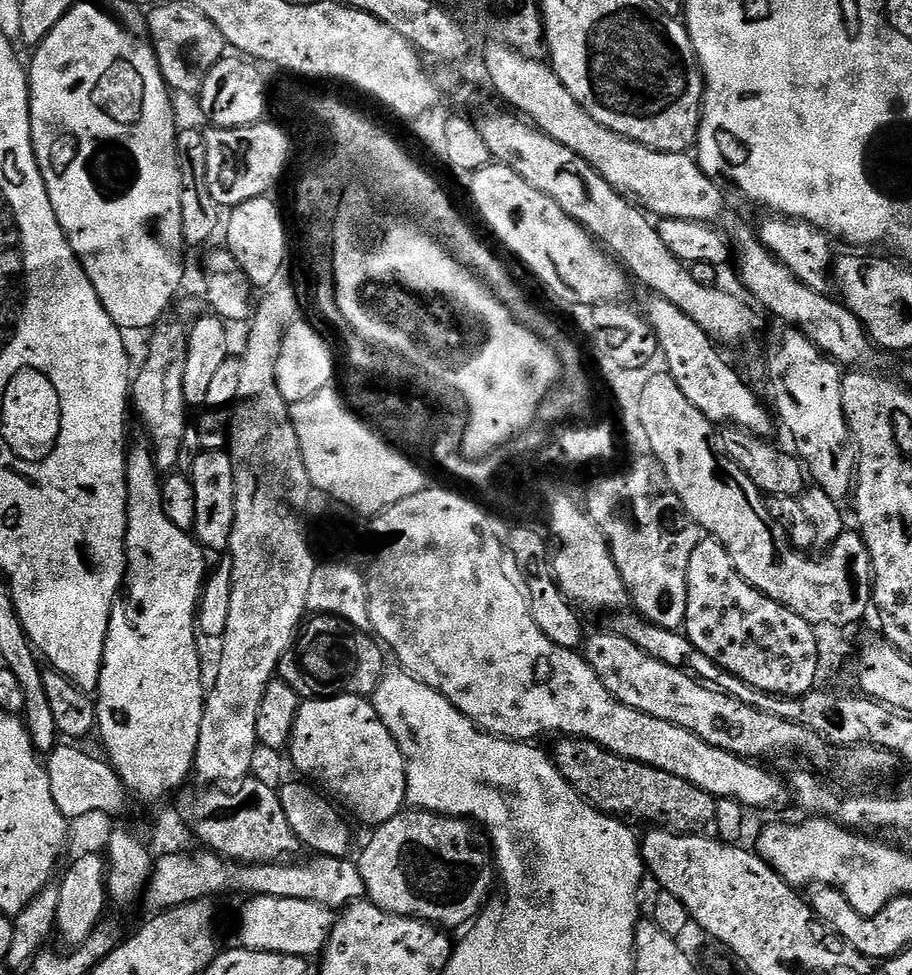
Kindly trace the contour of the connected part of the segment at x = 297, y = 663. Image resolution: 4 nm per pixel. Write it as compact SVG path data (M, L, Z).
M313 615L303 625L290 651L282 658L278 669L279 679L294 686L301 698L371 697L376 687L370 684L368 678L368 644L373 642L370 642L370 634L365 629L355 628L337 616Z

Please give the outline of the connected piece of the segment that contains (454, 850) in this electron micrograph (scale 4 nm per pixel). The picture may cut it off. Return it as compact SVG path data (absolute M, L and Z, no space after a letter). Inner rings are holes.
M401 810L397 816L390 818L390 822L379 825L375 829L376 832L368 840L368 845L361 850L358 855L358 863L360 873L362 874L362 882L367 899L377 904L382 910L386 910L395 916L409 916L415 920L426 920L430 924L435 924L444 930L453 930L452 928L463 929L465 926L471 925L472 921L480 915L485 904L488 903L493 891L494 885L498 880L498 873L494 863L494 856L490 848L490 840L487 835L473 821L458 816L442 816L439 812L422 812L419 810Z

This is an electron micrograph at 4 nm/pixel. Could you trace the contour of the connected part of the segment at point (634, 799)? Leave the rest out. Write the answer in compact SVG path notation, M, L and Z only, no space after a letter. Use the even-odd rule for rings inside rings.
M577 736L557 739L555 744L556 749L551 749L550 755L562 778L566 778L578 795L604 815L615 816L625 822L641 820L648 824L644 826L666 828L670 832L679 832L681 836L707 836L715 829L717 797L686 782L686 778L622 758Z

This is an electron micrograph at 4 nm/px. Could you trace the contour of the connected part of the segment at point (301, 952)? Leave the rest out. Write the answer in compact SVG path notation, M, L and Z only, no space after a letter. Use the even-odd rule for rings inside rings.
M254 896L240 912L240 940L250 952L277 952L283 956L316 958L332 933L333 909L298 898ZM313 956L313 957L312 957Z

